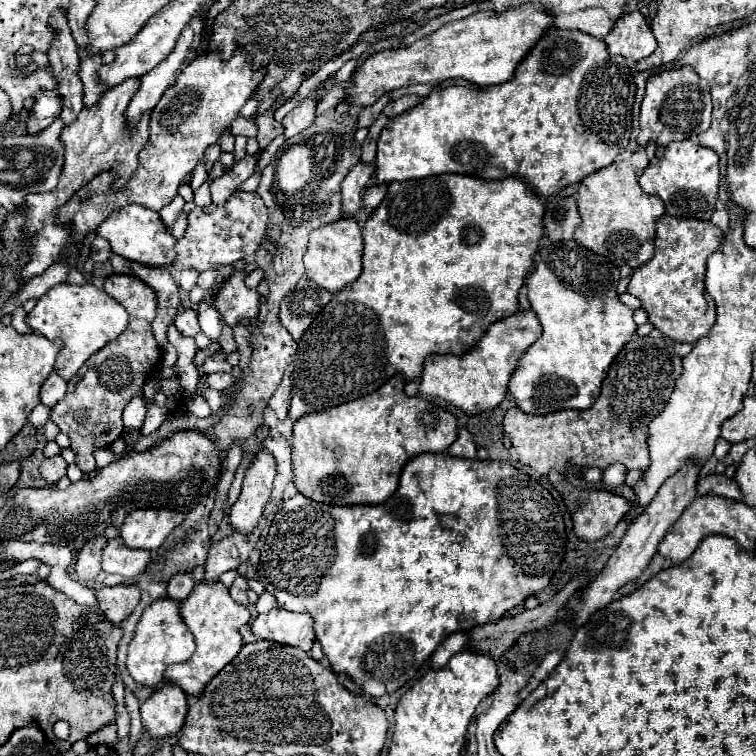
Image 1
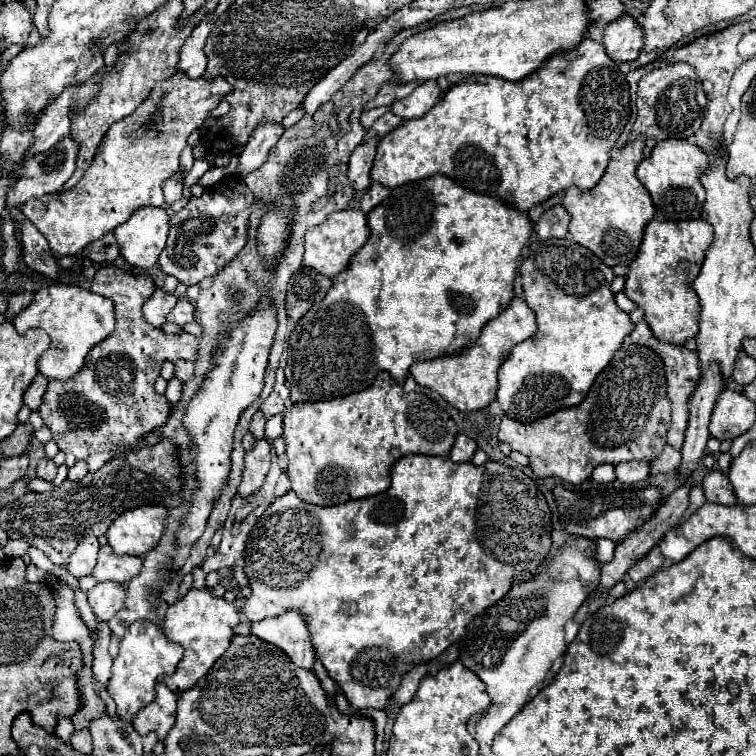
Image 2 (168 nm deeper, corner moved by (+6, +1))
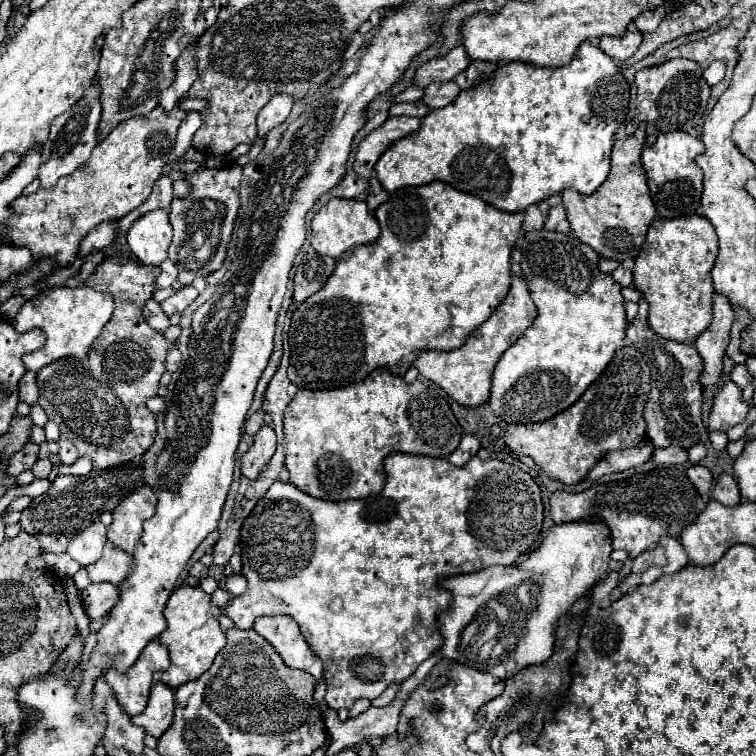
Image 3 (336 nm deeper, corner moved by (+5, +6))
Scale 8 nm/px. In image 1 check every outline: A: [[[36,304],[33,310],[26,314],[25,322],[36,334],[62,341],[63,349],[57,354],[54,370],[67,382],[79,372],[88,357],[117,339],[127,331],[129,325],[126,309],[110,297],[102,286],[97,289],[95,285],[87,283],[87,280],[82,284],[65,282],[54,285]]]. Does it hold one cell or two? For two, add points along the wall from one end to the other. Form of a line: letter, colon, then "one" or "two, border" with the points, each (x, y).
A: one

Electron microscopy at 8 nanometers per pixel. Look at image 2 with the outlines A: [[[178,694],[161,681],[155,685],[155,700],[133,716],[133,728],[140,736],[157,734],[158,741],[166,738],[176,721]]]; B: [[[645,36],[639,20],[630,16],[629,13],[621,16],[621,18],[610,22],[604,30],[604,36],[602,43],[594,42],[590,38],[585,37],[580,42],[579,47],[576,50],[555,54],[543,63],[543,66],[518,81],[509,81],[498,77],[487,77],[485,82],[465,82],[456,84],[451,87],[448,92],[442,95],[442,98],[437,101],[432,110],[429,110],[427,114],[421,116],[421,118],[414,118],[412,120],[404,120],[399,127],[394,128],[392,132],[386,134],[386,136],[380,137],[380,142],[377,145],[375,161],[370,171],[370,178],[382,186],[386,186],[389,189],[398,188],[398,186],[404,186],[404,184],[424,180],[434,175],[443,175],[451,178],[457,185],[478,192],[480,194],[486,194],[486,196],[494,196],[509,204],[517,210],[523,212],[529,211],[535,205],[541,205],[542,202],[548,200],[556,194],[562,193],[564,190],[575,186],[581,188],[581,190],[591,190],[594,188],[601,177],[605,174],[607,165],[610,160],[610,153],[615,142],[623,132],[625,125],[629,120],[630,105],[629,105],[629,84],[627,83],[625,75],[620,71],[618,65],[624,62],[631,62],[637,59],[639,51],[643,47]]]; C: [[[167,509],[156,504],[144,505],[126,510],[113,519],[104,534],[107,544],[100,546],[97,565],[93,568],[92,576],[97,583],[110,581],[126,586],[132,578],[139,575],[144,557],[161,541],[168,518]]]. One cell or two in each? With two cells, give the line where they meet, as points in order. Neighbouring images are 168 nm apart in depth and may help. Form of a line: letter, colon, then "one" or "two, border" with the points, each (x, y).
A: one
B: two, border (602, 42), (607, 56), (618, 64)
C: two, border (108, 542), (108, 545), (119, 555), (129, 554), (143, 558)

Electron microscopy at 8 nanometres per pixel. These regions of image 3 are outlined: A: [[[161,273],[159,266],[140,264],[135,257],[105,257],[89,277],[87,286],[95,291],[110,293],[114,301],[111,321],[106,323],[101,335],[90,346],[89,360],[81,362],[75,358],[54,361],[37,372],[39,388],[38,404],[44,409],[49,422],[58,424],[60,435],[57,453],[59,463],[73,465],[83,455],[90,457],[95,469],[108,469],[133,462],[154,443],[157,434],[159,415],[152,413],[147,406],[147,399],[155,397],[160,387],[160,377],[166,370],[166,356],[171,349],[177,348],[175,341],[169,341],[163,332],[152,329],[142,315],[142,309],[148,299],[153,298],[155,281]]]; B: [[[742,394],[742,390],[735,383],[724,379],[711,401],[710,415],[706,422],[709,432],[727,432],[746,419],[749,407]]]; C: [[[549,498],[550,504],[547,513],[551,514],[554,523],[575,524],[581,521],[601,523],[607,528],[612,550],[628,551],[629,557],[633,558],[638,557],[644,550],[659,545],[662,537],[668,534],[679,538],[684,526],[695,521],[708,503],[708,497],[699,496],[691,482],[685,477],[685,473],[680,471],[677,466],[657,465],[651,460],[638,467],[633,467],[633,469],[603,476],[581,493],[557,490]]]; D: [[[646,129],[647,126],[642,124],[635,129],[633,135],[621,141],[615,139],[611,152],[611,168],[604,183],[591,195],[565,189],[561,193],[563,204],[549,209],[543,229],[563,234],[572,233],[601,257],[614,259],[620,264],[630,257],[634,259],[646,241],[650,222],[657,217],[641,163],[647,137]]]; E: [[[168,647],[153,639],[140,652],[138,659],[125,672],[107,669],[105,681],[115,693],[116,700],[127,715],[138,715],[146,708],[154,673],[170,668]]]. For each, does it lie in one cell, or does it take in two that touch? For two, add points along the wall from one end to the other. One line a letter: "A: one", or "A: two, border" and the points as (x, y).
A: one
B: one
C: one
D: two, border (563, 204), (566, 218), (571, 232)
E: one

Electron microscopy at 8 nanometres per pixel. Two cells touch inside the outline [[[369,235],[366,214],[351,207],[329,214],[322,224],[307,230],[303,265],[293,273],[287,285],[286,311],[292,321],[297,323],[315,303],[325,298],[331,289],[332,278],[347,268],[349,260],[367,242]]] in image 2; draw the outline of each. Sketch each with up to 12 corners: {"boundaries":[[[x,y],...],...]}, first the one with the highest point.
{"boundaries":[[[348,207],[305,233],[302,264],[332,279],[367,242]],[[299,267],[287,285],[286,311],[297,323],[325,298],[332,279]]]}

